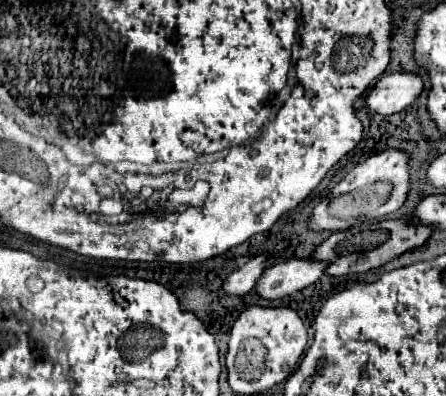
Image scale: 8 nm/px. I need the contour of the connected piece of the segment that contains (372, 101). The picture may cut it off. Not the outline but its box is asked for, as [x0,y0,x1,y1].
[364,74,422,116]

